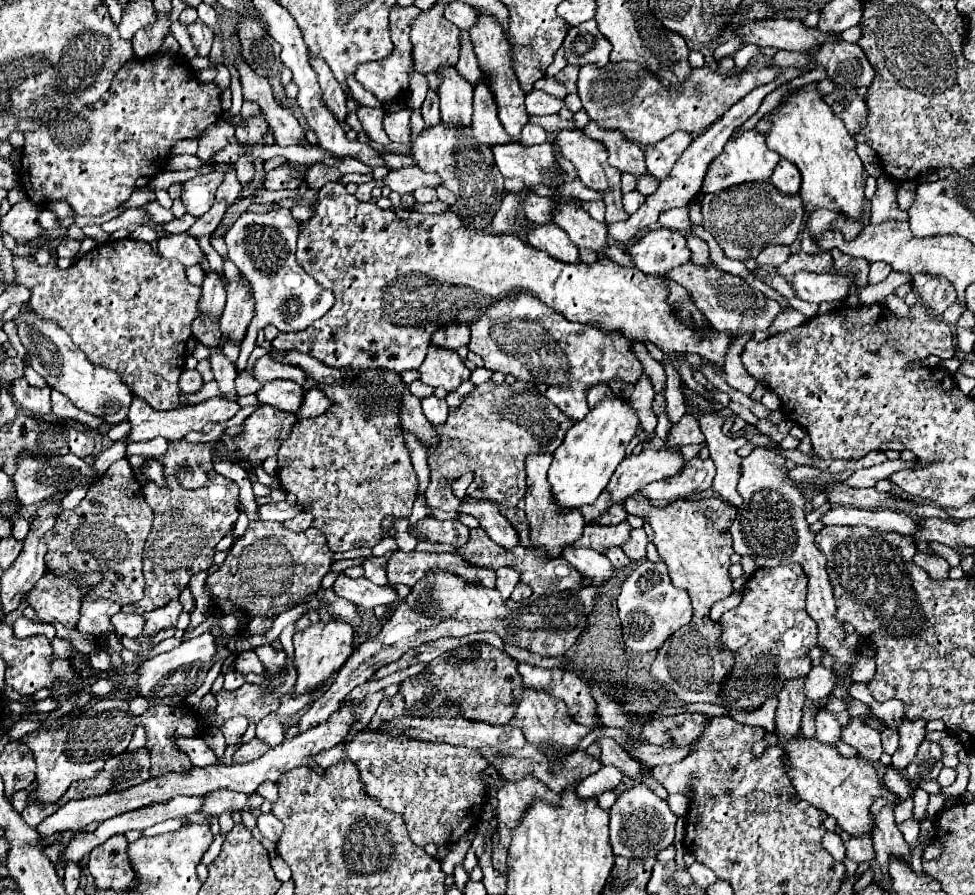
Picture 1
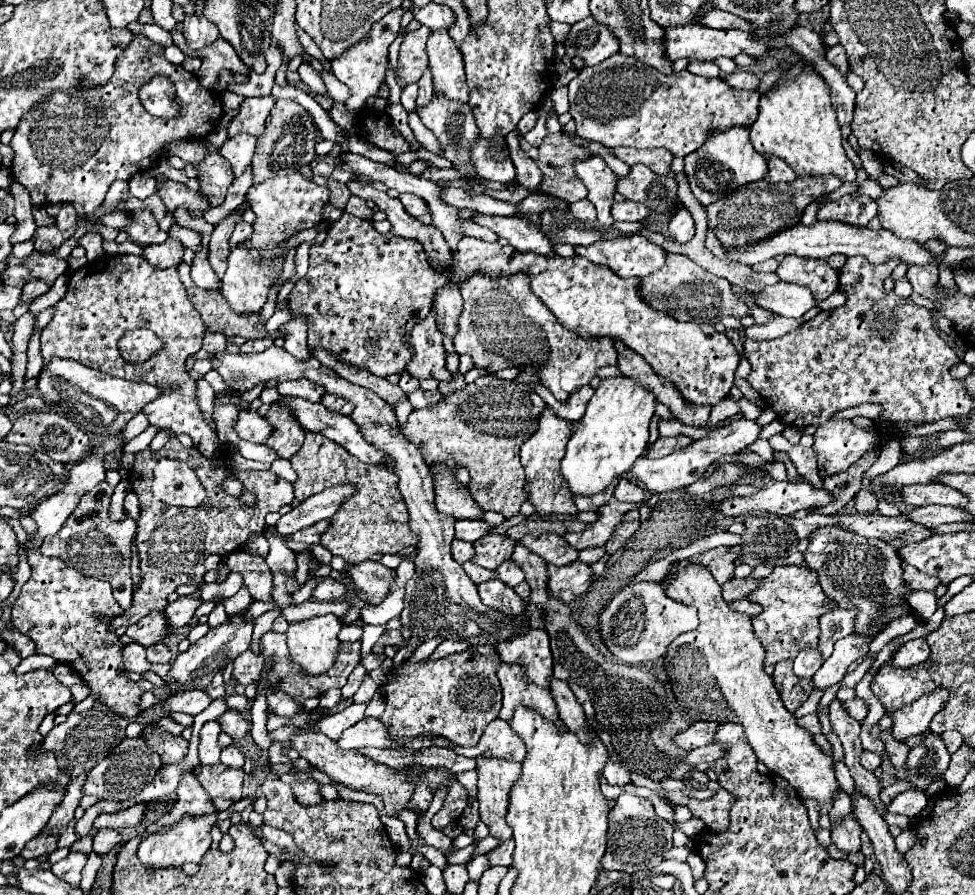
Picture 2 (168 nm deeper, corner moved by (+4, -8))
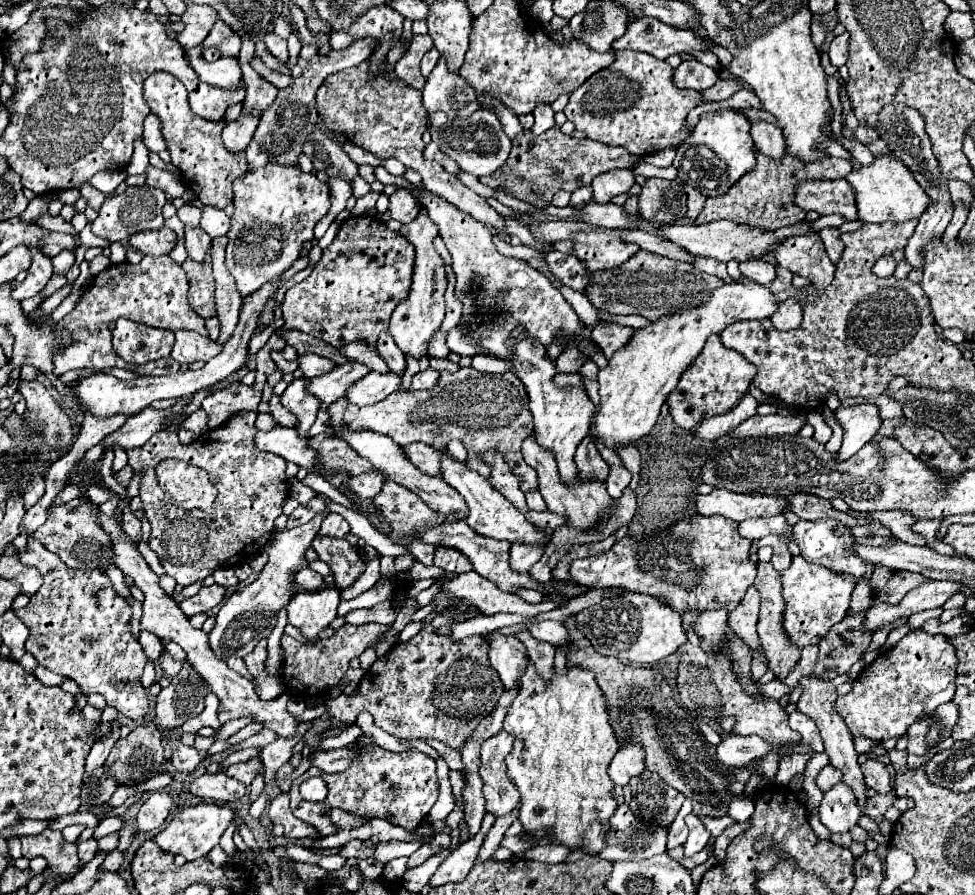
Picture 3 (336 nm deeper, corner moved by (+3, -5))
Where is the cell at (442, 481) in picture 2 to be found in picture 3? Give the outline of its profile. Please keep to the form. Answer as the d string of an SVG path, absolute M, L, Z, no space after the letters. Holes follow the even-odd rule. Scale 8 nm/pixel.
M412 443L412 445L406 445L404 447L406 451L406 457L426 475L434 475L434 477L442 477L442 471L440 471L440 463L442 463L442 451L440 449L434 449L426 443Z

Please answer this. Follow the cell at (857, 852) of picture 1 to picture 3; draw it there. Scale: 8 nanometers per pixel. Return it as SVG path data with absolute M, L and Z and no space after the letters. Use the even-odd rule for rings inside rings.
M838 783L824 793L820 821L830 829L830 833L848 833L858 825L858 819L860 811L854 803L854 793L844 783Z

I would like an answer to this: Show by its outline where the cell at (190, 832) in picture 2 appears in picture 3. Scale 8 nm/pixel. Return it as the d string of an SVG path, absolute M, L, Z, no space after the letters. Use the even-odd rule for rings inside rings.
M200 803L196 807L188 807L182 809L170 823L166 829L158 831L158 835L154 837L154 843L172 855L184 855L188 861L204 857L210 853L212 847L218 845L224 829L228 827L228 823L234 819L234 811L230 807L222 807L222 805L208 805L208 803Z

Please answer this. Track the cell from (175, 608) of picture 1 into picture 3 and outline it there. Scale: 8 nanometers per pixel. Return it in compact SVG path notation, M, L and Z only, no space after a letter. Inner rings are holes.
M212 585L212 587L202 587L196 595L180 601L178 605L186 617L192 617L196 613L206 613L214 609L222 599L224 599L224 589L220 585Z

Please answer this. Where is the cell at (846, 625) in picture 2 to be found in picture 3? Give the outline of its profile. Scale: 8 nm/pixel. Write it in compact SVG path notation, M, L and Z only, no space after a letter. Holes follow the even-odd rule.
M860 579L856 583L856 589L852 591L852 601L850 601L850 609L848 609L848 615L854 613L858 615L858 611L864 611L868 605L870 605L870 581L868 579Z

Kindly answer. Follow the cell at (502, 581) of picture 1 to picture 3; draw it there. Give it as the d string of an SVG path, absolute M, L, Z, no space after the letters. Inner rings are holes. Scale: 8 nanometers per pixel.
M514 543L510 547L510 567L518 573L526 573L542 557L542 553L544 553L544 547L530 547L524 543Z

